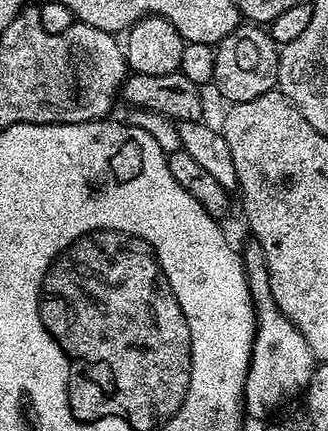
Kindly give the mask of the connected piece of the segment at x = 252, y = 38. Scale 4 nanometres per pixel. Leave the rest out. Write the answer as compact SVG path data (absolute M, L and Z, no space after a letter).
M238 25L223 42L218 43L214 51L216 68L213 89L218 89L230 104L256 100L256 96L264 96L278 85L279 53L279 47L261 25Z

